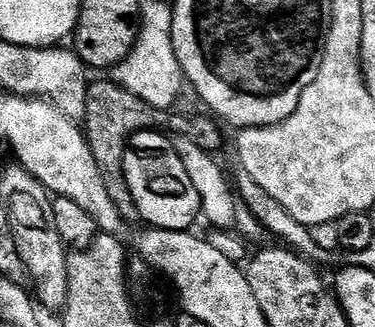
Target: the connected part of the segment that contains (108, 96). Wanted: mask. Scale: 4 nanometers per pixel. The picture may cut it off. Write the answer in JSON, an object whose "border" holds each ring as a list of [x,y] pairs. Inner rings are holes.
{"border":[[[113,80],[94,82],[91,86],[89,83],[84,94],[85,98],[86,122],[84,121],[84,131],[90,141],[91,151],[96,161],[111,179],[113,177],[121,179],[123,177],[122,155],[126,153],[126,147],[135,134],[155,125],[155,107],[147,105],[125,86],[120,86]]]}

